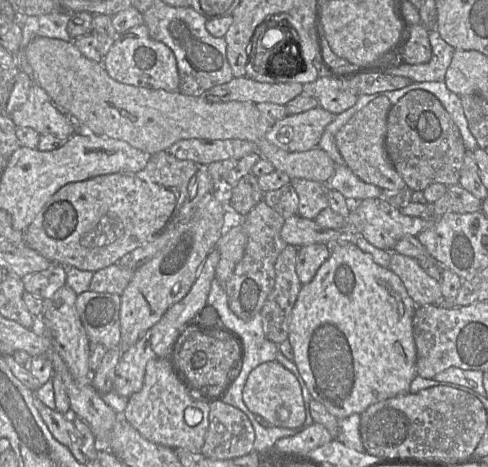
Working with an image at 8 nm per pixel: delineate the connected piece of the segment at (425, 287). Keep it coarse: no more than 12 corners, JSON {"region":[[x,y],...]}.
{"region":[[391,252],[389,269],[416,306],[442,297],[417,259]]}

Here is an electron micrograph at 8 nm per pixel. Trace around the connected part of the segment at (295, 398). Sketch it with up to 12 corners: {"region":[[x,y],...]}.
{"region":[[278,361],[253,369],[243,401],[271,425],[305,422],[298,380]]}

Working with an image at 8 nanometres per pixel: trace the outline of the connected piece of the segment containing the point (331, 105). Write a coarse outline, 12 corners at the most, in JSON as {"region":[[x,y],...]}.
{"region":[[325,74],[304,84],[302,95],[334,115],[359,97]]}

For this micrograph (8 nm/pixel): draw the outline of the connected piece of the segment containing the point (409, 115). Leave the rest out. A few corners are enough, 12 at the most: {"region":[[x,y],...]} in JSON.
{"region":[[441,102],[391,106],[385,149],[406,187],[459,184],[466,152]]}

